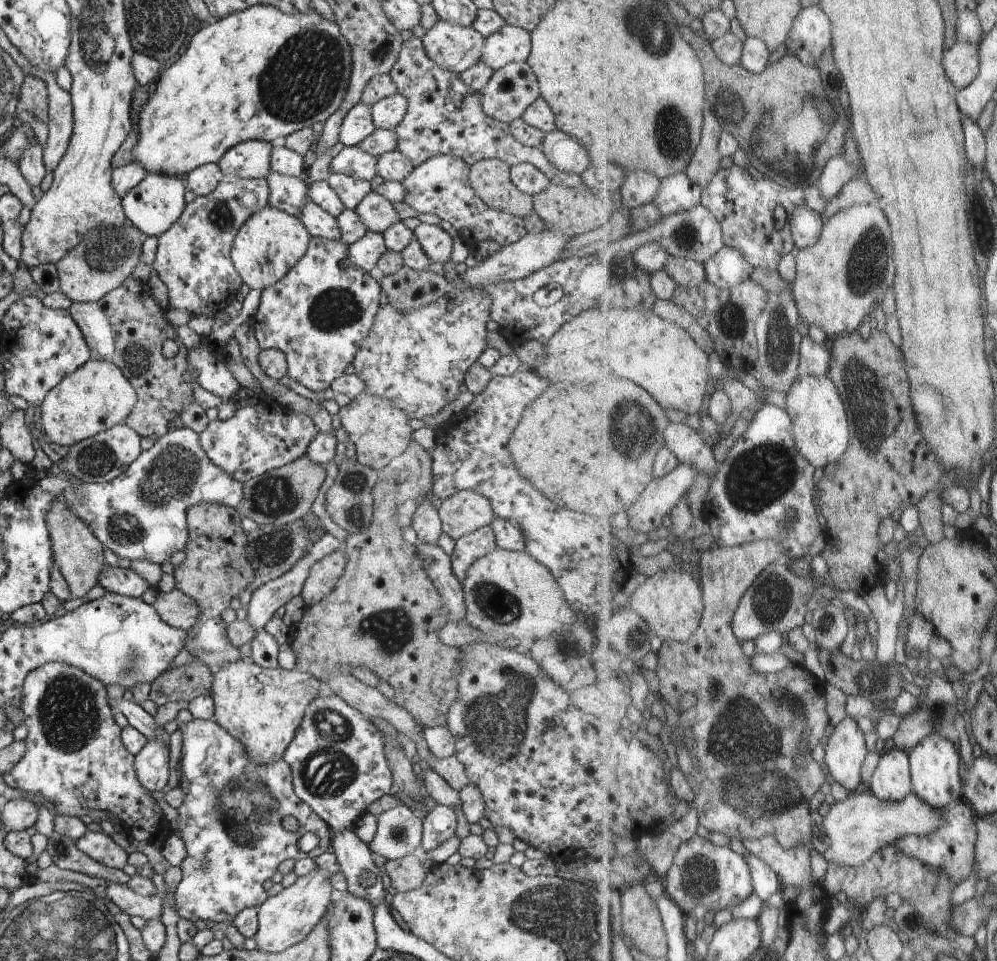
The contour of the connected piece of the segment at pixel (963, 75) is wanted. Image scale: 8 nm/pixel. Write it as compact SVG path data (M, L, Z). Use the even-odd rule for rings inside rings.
M959 42L946 53L945 65L958 88L969 87L981 75L981 45Z

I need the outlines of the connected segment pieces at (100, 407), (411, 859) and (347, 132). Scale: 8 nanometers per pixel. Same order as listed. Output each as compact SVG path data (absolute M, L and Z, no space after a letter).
M91 358L50 389L40 405L40 422L47 438L60 446L71 447L124 423L136 401L134 388L118 366Z
M415 855L389 860L385 867L390 876L393 892L410 892L420 888L428 871Z
M360 102L355 104L343 118L339 141L345 147L354 147L374 132L375 126L371 119L369 106Z

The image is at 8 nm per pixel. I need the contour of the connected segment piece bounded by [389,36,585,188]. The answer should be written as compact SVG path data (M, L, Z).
M417 37L403 41L398 60L389 72L391 79L396 83L397 92L407 98L407 111L404 118L393 128L397 138L397 149L412 161L414 167L426 162L430 157L438 155L454 155L472 166L482 159L500 159L510 166L520 163L533 164L543 175L549 178L550 184L564 185L565 187L584 188L581 175L565 173L554 168L546 158L543 150L538 147L529 147L518 142L509 131L509 124L498 122L490 118L481 105L481 93L473 91L459 75L440 68L426 54L423 42Z

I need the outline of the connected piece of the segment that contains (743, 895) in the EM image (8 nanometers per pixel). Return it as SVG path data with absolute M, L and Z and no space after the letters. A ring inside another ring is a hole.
M696 835L678 851L674 866L665 881L670 893L688 913L706 906L717 913L748 900L755 892L753 868L749 860L729 845L718 846L712 840Z

